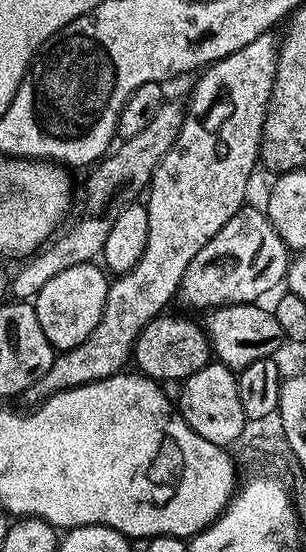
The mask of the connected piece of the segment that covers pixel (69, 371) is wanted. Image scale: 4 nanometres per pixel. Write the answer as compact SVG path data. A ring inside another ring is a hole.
M274 32L261 35L257 39L253 39L253 43L249 43L249 47L241 47L241 51L233 51L233 55L223 57L219 61L214 62L202 70L198 74L199 82L195 85L195 90L191 93L191 98L185 101L185 112L183 115L183 122L181 127L177 131L177 137L175 142L169 151L165 151L165 155L161 159L161 163L156 167L154 173L151 174L151 184L149 186L149 192L145 197L145 204L147 206L147 214L149 215L149 239L145 243L145 255L141 255L141 259L137 263L137 267L133 267L122 275L116 276L114 280L107 286L107 298L105 299L105 311L101 315L101 323L97 323L97 327L93 327L93 331L86 339L82 341L77 347L72 349L64 349L56 352L55 361L49 367L49 371L45 371L45 375L41 375L41 379L37 379L30 385L25 394L25 400L28 401L28 406L34 407L44 401L47 398L52 397L54 393L60 393L66 389L72 389L73 387L81 387L82 385L88 385L89 383L97 383L98 381L104 381L113 376L114 373L120 372L124 368L123 365L132 360L135 352L135 344L137 339L141 335L141 331L145 328L154 317L160 316L164 312L163 309L167 304L176 300L179 292L179 286L182 283L182 276L185 275L186 268L189 267L189 263L193 262L193 257L197 255L199 251L217 233L221 227L225 226L225 223L229 219L236 215L237 211L245 205L248 200L247 188L251 185L251 176L255 173L255 165L260 164L259 160L259 143L263 137L263 124L267 118L267 105L271 101L271 92L273 91L273 83L275 82L275 60L279 58L279 47L277 44L277 37Z

